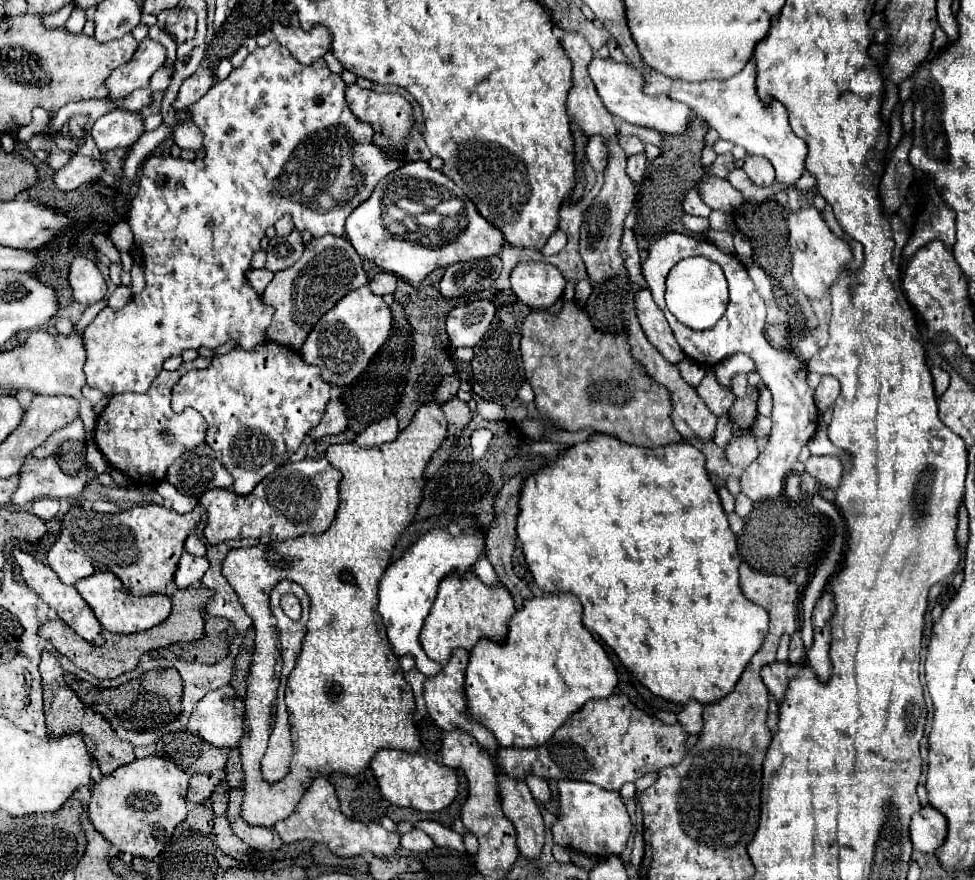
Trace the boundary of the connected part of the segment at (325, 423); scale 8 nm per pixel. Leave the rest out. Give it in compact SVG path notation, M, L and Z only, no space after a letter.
M330 400L320 424L314 426L308 432L308 436L312 440L318 440L318 438L328 436L328 434L340 434L346 428L346 424L348 424L348 420L346 420L346 414L344 414L344 406L338 400Z

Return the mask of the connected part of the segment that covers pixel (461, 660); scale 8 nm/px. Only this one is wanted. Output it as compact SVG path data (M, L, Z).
M456 648L452 650L452 656L448 658L448 662L442 666L442 670L436 676L428 676L424 682L424 700L426 700L426 708L428 714L436 720L436 724L444 730L452 730L452 728L462 728L466 732L470 732L484 748L488 750L496 750L498 744L494 740L494 736L480 724L476 724L474 720L466 718L466 698L464 698L464 672L466 672L466 664L468 664L468 652L464 648Z

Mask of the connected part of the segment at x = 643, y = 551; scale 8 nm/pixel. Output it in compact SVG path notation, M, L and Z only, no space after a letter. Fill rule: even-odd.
M592 434L588 440L580 444L572 444L564 448L554 460L542 466L534 476L528 476L520 490L518 500L518 518L516 518L516 534L522 542L524 560L534 576L536 586L544 594L574 594L584 612L582 622L590 632L596 632L620 658L620 662L656 696L662 696L672 702L686 704L688 700L698 700L702 704L712 704L724 698L740 680L744 668L752 660L752 656L760 650L764 636L768 634L768 612L752 604L744 598L738 586L738 564L740 554L736 546L736 536L732 534L726 512L722 510L718 492L708 478L706 458L704 454L688 442L672 442L660 448L638 448L626 442L620 442L618 436L612 434Z

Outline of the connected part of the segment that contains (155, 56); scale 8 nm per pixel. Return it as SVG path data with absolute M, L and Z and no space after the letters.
M144 38L134 52L132 60L116 68L104 86L108 88L108 100L122 100L138 88L148 88L152 74L164 64L166 50L150 38Z

